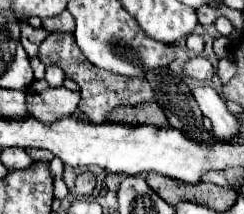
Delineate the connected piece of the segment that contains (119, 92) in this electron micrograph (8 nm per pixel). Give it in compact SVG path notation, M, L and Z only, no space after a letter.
M73 32L49 34L39 46L39 60L45 66L49 66L49 64L61 66L65 76L79 84L79 90L81 90L79 110L87 116L87 120L91 120L95 124L107 122L107 114L119 104L135 106L139 102L151 102L153 100L153 90L145 78L123 78L119 74L111 74L111 72L99 70L97 66L91 66L91 62L87 62L87 58L83 58L83 52L79 50L79 46L75 46Z

